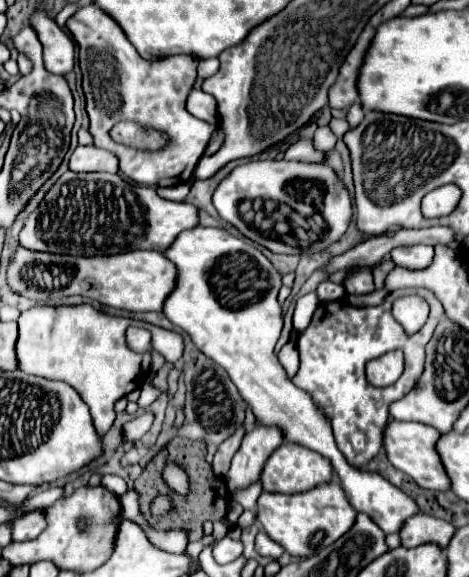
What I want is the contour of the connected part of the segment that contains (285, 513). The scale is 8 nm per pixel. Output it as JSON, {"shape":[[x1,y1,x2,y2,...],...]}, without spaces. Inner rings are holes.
{"shape":[[325,482,301,494,269,494,261,492,257,500,257,520,267,536,277,542,291,556,313,556,315,552,331,546,355,522,355,510,337,482]]}

